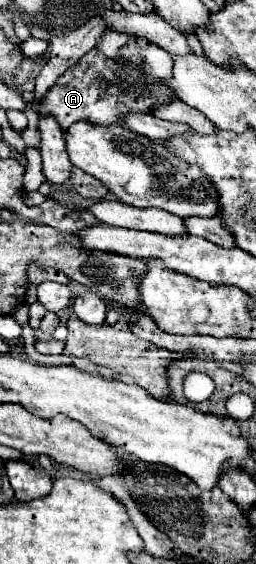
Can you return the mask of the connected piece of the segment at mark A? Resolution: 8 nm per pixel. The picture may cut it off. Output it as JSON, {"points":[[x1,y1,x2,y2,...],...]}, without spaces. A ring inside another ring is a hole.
{"points":[[141,38,139,42,131,42,131,46,123,48,119,52,119,58,113,60,105,60,103,54,95,54,95,50,91,50,79,60,79,66,67,70,57,78,49,92,39,100,37,112,47,110,47,114,55,114,63,130,67,130,77,120,89,120,103,126,119,124,119,118,127,112,149,112,153,106,175,98,175,94,171,94,171,88,163,82,171,76,171,66,173,60,169,52],[95,72,101,72,103,82,107,80,107,84,95,80]]}

